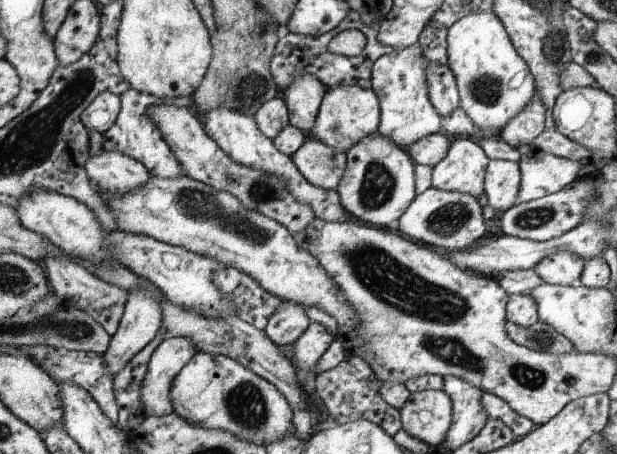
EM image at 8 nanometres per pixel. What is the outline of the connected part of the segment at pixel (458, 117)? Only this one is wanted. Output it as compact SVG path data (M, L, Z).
M459 106L451 116L442 118L441 133L450 135L453 139L458 137L469 137L475 140L481 138L489 138L491 140L503 140L502 131L499 128L487 130L483 132L481 128L463 110L463 106Z

